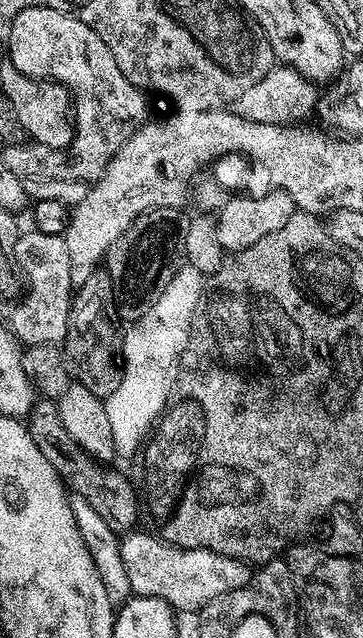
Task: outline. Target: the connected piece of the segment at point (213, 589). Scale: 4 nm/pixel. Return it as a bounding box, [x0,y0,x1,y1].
[118,532,248,611]

